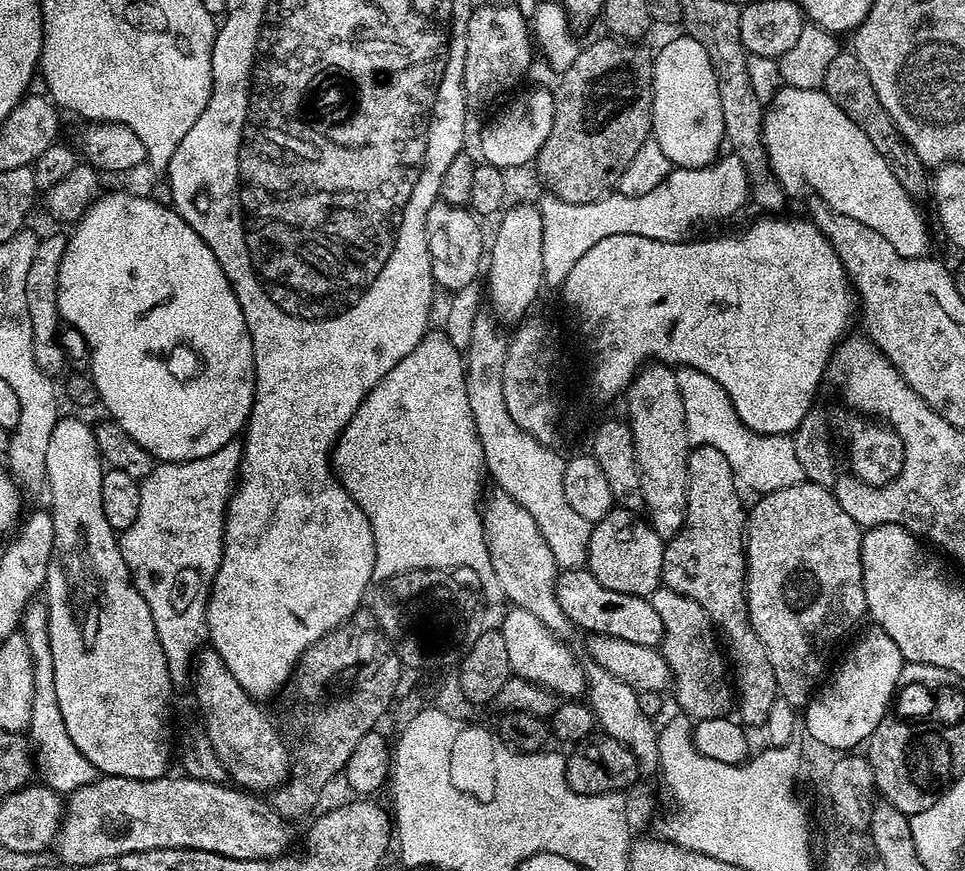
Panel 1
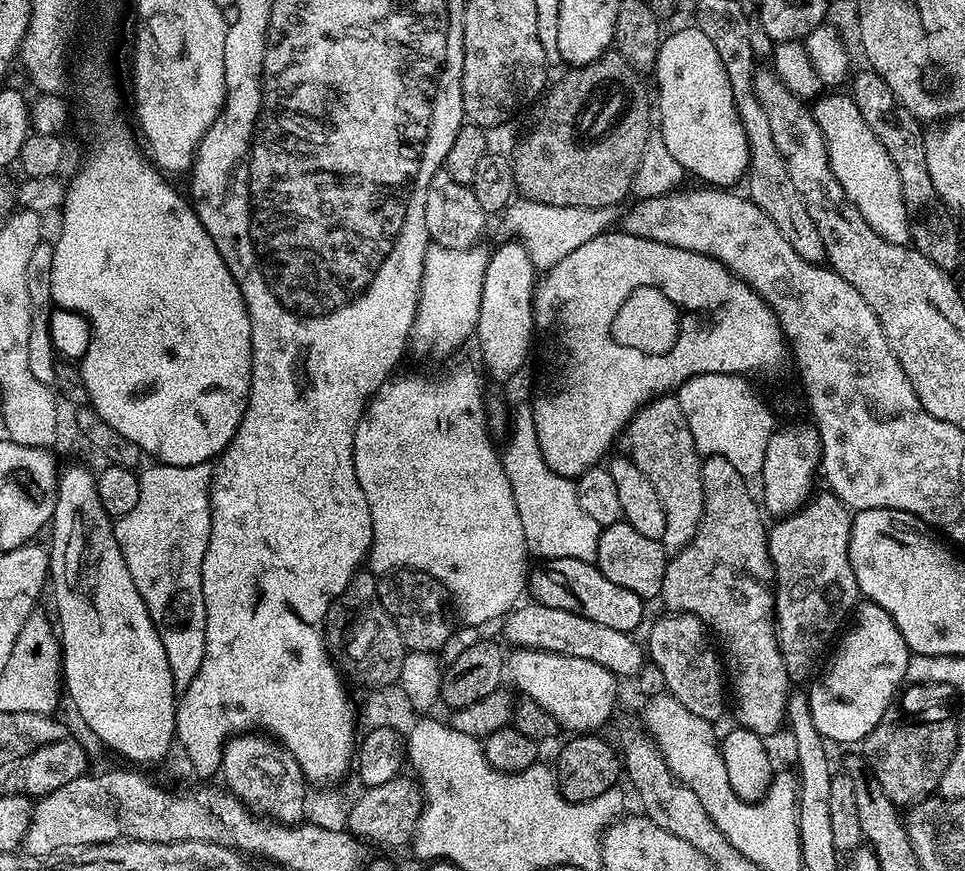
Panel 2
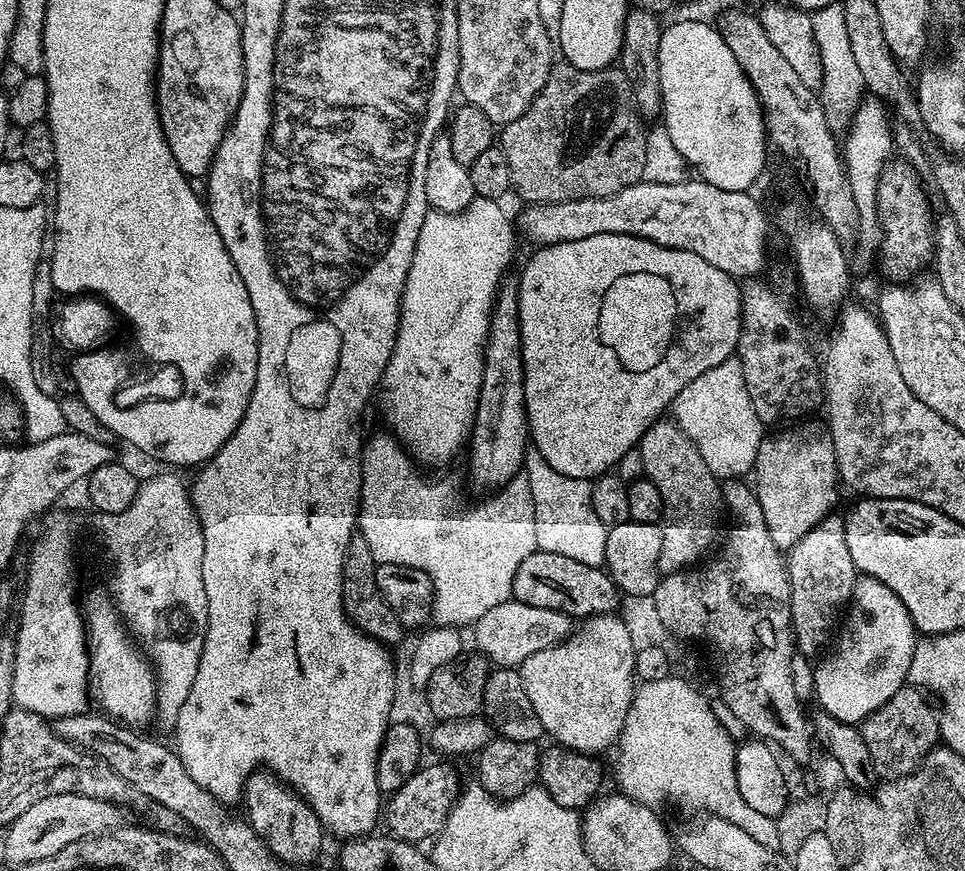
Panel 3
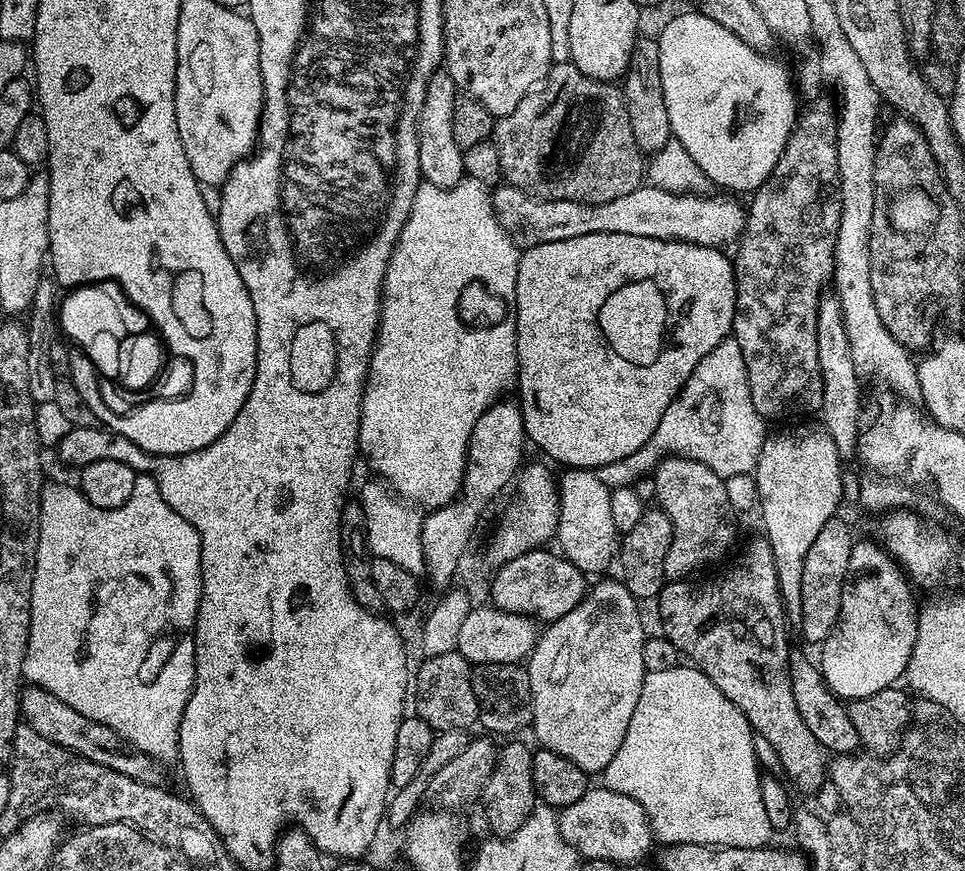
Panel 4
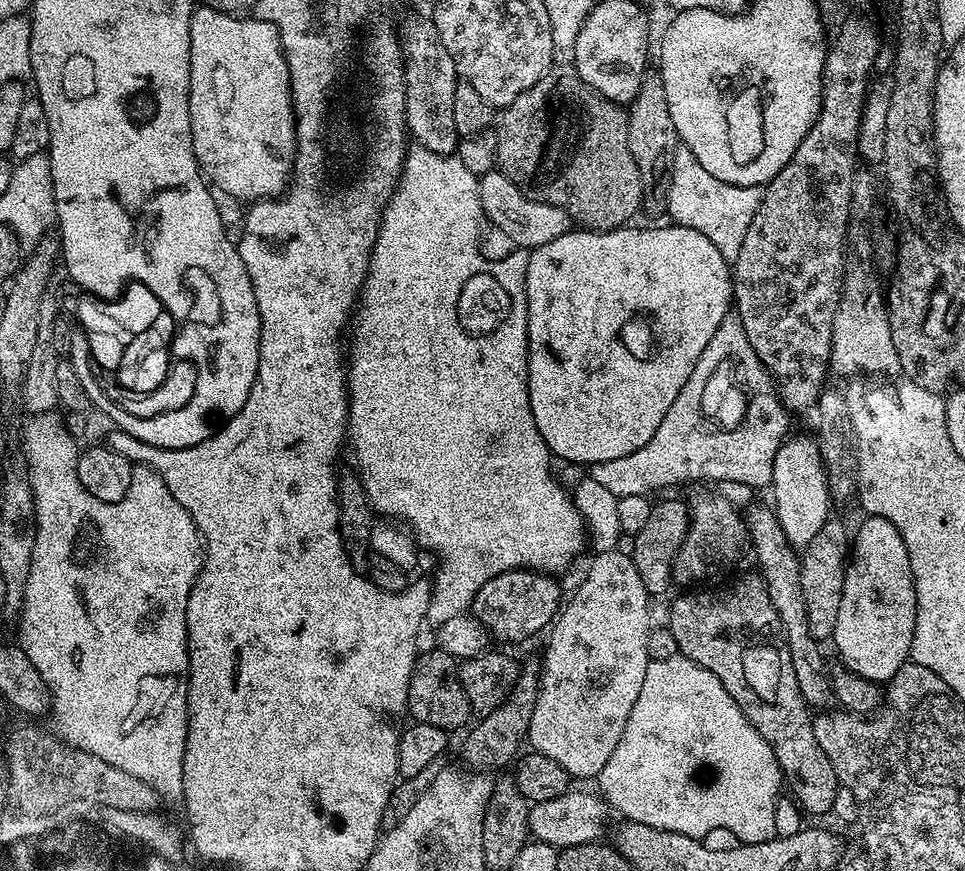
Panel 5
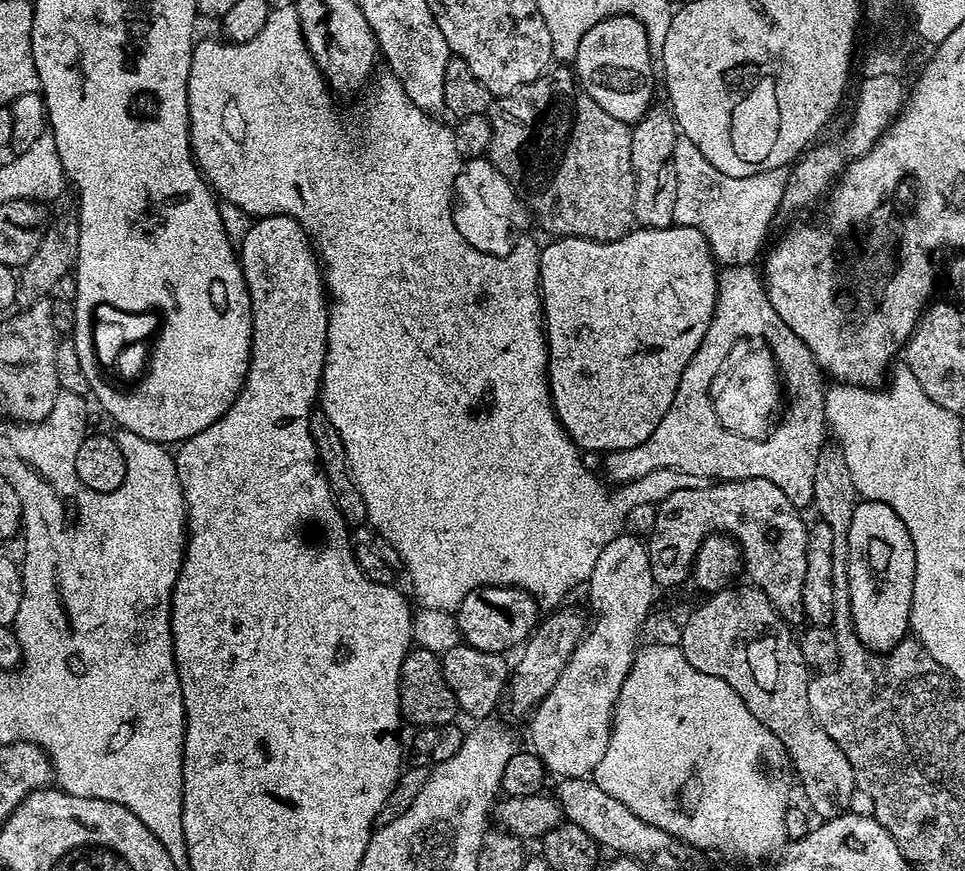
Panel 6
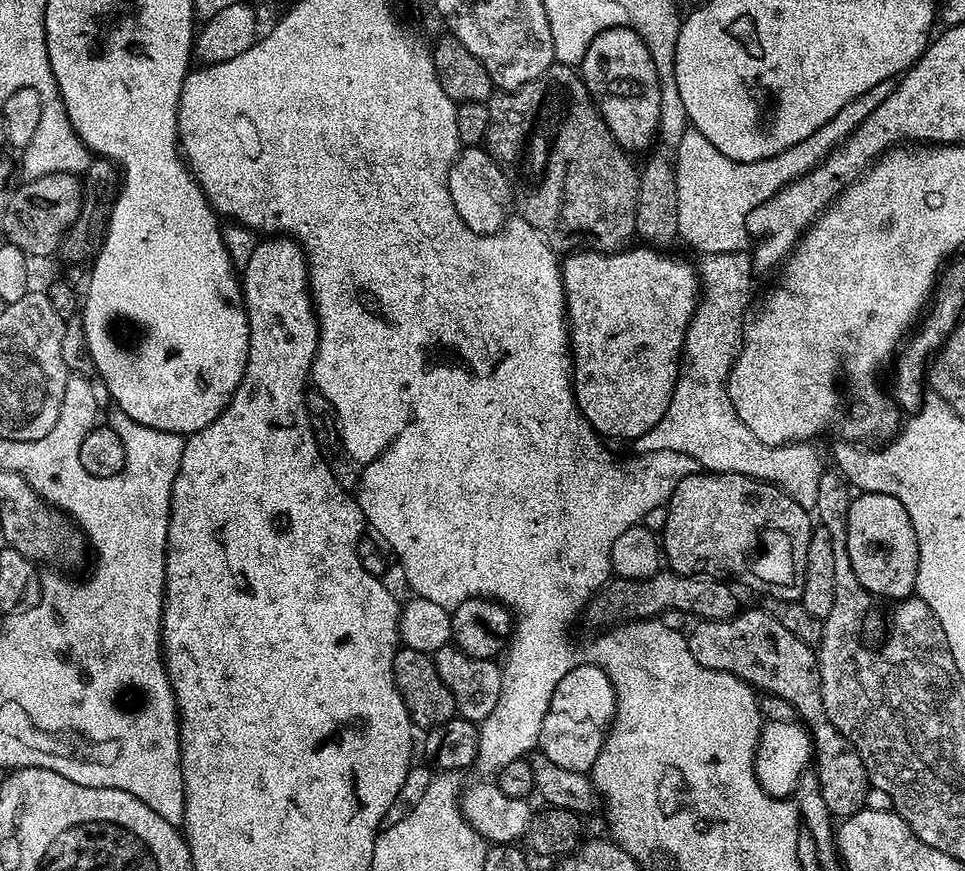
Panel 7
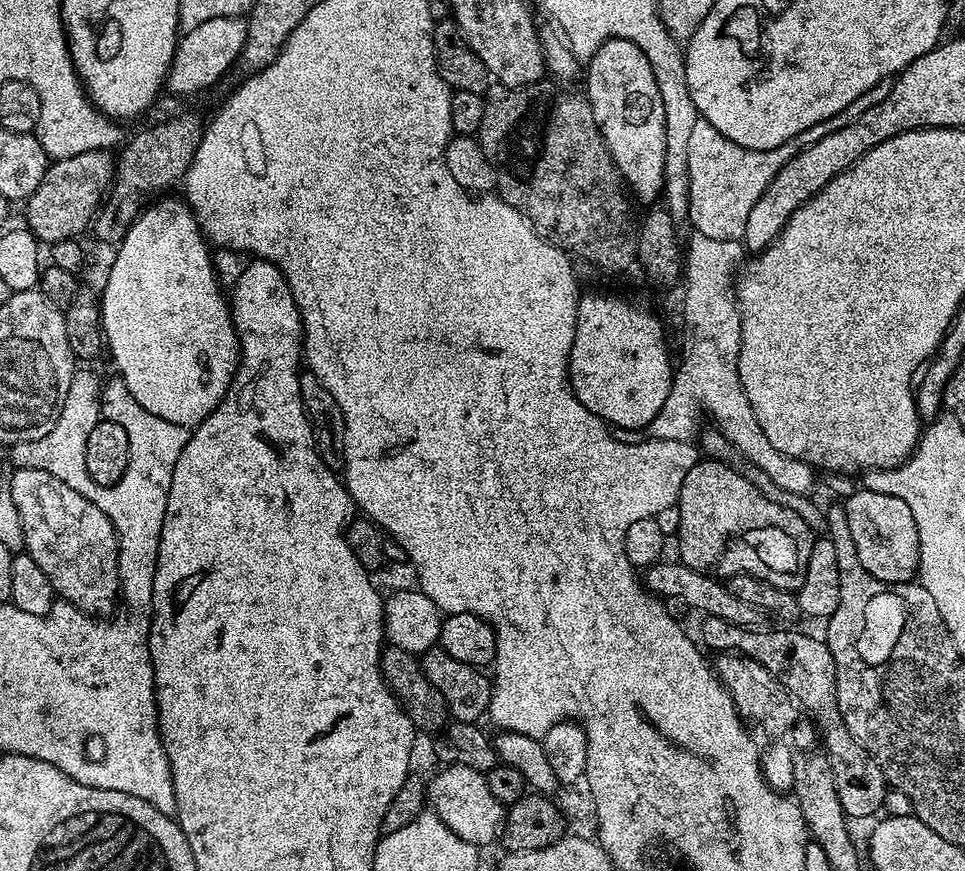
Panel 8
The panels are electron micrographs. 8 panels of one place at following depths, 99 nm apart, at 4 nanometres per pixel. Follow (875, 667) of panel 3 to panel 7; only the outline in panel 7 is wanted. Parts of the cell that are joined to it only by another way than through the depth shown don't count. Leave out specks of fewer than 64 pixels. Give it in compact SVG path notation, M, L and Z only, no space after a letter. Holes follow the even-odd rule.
M860 492L848 515L848 553L852 573L869 597L885 596L903 602L915 593L918 574L918 542L906 506L885 492Z

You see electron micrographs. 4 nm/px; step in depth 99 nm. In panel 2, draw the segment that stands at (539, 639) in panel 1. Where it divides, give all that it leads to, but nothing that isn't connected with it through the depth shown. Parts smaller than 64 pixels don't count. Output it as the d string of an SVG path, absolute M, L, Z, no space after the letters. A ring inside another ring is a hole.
M517 648L506 656L506 672L516 683L515 691L538 702L572 734L592 734L607 722L616 708L618 677L606 666L586 658L563 656L557 652L540 652L537 648Z

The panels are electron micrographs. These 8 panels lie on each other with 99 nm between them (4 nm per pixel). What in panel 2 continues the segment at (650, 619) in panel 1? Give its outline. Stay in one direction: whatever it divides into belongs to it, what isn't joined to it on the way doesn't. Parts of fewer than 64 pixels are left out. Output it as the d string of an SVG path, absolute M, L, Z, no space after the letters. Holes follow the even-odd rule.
M554 558L553 560L546 560L537 563L537 568L527 573L526 588L530 593L532 591L531 599L538 604L545 604L546 606L554 606L558 610L570 610L574 614L582 614L582 618L590 618L590 622L602 622L602 626L610 626L610 630L622 630L629 634L635 633L635 628L639 626L644 620L644 608L646 608L646 601L644 601L638 594L634 594L634 590L626 590L626 586L617 586L614 582L610 582L610 578L606 578L606 574L602 574L600 569L596 567L595 563L579 560L578 558Z

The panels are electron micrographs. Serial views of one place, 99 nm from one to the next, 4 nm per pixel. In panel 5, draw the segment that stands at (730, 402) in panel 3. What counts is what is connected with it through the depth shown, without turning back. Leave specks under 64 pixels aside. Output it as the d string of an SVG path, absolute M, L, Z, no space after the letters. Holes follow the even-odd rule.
M729 314L718 330L714 330L714 338L706 342L702 358L698 358L694 370L690 370L690 378L686 378L686 386L682 386L678 398L674 398L674 406L666 410L666 418L662 418L658 430L654 430L654 438L650 438L642 450L634 450L634 454L626 454L626 458L616 460L614 491L617 497L630 498L630 494L651 497L652 492L659 488L684 484L687 480L746 482L746 486L753 490L767 489L771 485L775 452L789 435L790 416L774 391L772 378L764 369L764 363L747 358L740 364L744 371L742 384L747 392L748 409L744 421L737 428L721 428L700 409L702 390L706 390L713 379L716 367L727 356L738 355L740 348L748 348L746 330L742 330L739 316Z

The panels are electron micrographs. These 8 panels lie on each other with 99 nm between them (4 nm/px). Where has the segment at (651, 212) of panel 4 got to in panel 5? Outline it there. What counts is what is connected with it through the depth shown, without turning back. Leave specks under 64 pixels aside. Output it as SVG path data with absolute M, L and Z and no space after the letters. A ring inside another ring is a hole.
M493 170L479 177L479 181L480 201L487 223L492 223L502 235L509 236L516 243L513 245L517 249L531 250L573 231L574 222L566 214L566 210L532 200L504 172Z

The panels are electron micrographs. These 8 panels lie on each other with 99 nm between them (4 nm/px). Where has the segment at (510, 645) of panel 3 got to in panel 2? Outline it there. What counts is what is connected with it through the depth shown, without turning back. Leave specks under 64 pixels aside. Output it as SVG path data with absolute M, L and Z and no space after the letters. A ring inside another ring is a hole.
M535 602L521 603L508 613L504 624L504 636L512 643L513 649L537 648L540 652L557 652L563 656L586 658L590 662L598 662L598 666L606 666L618 678L635 677L646 664L646 652L629 633L622 630L610 630L610 626L602 626L602 622L590 622L590 618L582 618L582 614L574 614L570 610L558 610L554 606L546 606Z

